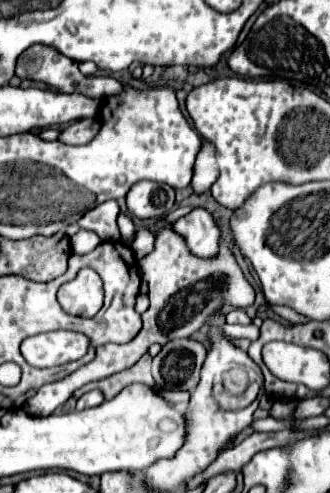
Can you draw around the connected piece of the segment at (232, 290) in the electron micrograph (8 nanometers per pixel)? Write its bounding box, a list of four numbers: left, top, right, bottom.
[24,224,254,416]

